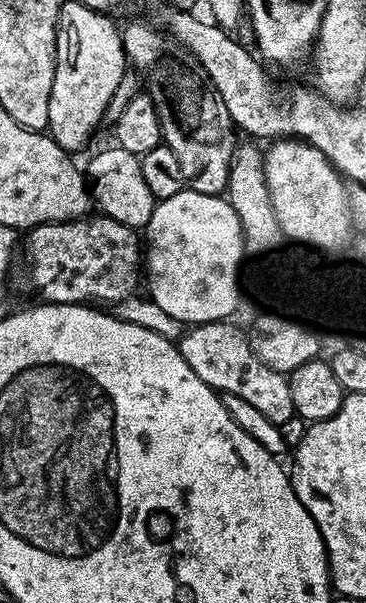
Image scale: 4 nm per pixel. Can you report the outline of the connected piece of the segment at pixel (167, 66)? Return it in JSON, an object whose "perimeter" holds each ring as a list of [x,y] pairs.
{"perimeter":[[[151,24],[123,27],[122,39],[127,61],[144,77],[143,89],[154,104],[160,121],[160,137],[178,156],[187,189],[223,195],[228,188],[232,153],[238,145],[237,131],[222,104],[222,96],[204,75],[202,64],[175,38],[165,36]]]}

